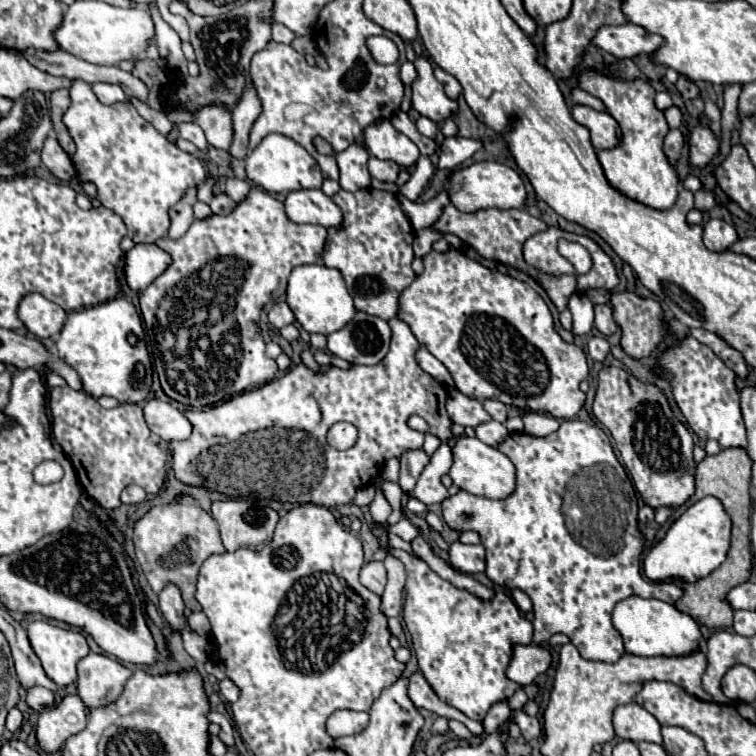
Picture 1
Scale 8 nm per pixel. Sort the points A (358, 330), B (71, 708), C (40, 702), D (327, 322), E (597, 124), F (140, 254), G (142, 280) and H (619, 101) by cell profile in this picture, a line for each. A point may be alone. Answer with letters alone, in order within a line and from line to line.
A
B
C
D
E
F G
H

